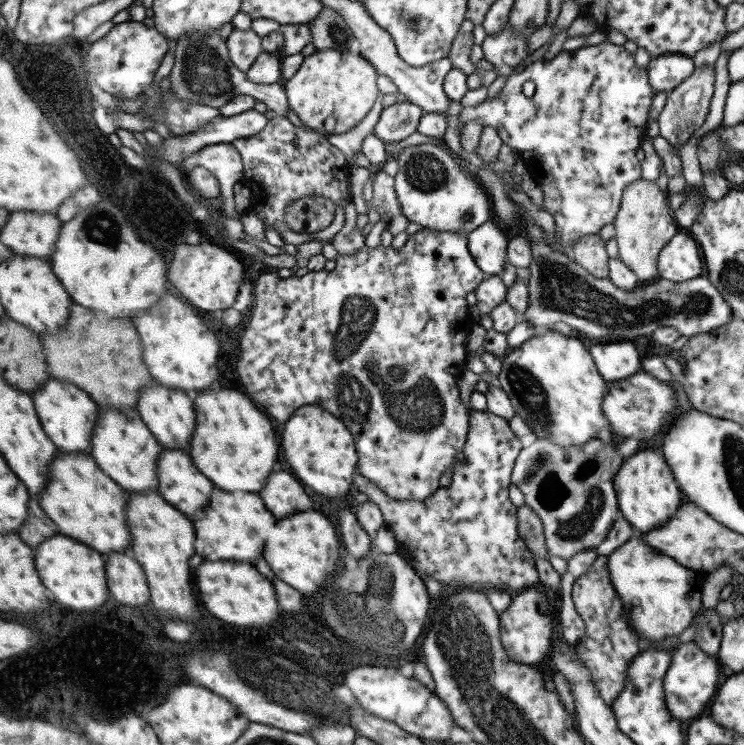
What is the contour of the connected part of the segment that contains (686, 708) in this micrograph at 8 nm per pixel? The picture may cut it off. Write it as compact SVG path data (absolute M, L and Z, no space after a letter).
M693 642L681 644L671 652L670 663L663 675L663 701L673 719L688 723L709 704L722 681L716 657L707 655Z

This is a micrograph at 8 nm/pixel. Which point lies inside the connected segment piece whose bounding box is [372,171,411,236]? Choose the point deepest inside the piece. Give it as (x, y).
(385, 198)

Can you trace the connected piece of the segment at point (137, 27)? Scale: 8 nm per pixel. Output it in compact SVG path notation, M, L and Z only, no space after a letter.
M128 20L115 25L104 37L92 43L86 60L91 64L91 74L94 75L96 84L105 92L119 98L136 98L150 91L155 72L159 70L167 52L167 36L142 22Z

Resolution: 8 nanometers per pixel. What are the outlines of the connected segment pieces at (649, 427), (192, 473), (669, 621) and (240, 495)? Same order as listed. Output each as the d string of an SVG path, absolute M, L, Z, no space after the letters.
M637 372L627 379L607 382L608 395L603 402L605 419L610 422L610 431L624 440L651 440L675 414L678 414L677 396L662 379L651 374Z
M165 448L159 456L157 462L157 476L159 476L160 492L173 507L185 513L191 520L197 520L201 512L205 512L211 504L211 494L215 490L213 482L199 472L199 468L193 464L195 462L189 452L181 452L175 448Z
M631 538L627 544L615 548L615 552L608 556L608 562L608 570L613 568L613 576L609 574L609 579L613 578L613 588L623 601L621 605L627 610L633 610L633 620L627 614L627 621L637 635L645 637L648 642L657 642L665 637L679 635L684 628L689 626L701 604L701 586L704 581L701 573L691 572L691 570L679 566L673 558L657 554L657 550L647 546L641 538Z
M217 490L213 496L213 508L205 512L205 516L195 522L197 524L197 554L205 560L235 560L257 564L263 558L265 544L269 540L271 528L277 524L277 518L265 508L265 502L259 494L247 492L223 492Z

